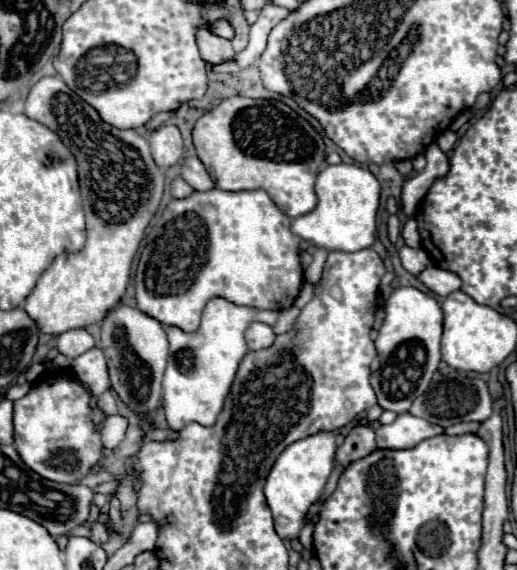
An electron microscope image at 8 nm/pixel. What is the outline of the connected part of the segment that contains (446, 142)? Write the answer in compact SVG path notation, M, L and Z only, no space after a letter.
M446 129L442 135L438 135L438 139L436 139L436 145L438 145L442 151L450 151L450 149L454 147L456 139L458 139L456 131L452 131L452 129Z

